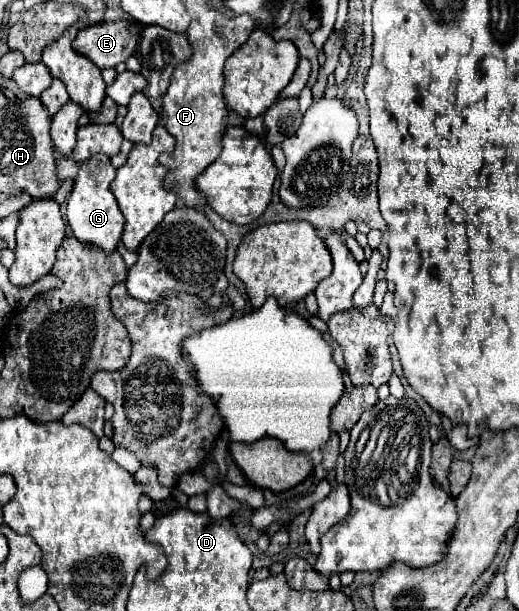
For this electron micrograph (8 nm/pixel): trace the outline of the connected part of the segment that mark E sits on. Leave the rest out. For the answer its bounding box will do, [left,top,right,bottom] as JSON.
[75,21,141,69]

